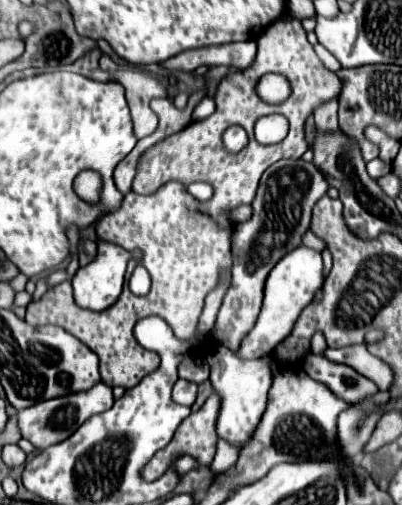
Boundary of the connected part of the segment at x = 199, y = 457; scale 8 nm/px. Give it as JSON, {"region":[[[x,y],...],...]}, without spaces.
{"region":[[[214,393],[214,395],[210,395],[210,397],[206,399],[206,403],[202,405],[202,409],[200,409],[198,413],[192,413],[190,417],[184,419],[184,423],[180,423],[178,431],[174,433],[174,439],[172,439],[162,451],[158,451],[158,453],[152,457],[152,461],[150,461],[150,463],[144,467],[144,471],[142,471],[144,479],[146,479],[146,481],[156,481],[158,477],[162,477],[162,475],[166,473],[166,469],[172,465],[172,461],[174,461],[178,455],[190,455],[190,457],[196,459],[196,463],[198,463],[200,467],[202,467],[202,465],[208,467],[208,465],[212,463],[212,459],[214,459],[214,453],[216,453],[218,435],[216,435],[214,427],[216,427],[218,409],[220,409],[220,399],[218,399],[218,395]]]}

